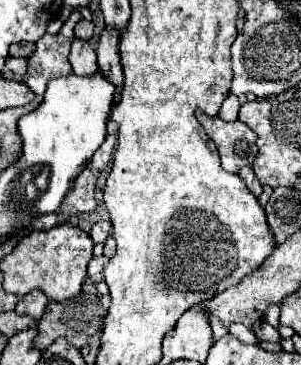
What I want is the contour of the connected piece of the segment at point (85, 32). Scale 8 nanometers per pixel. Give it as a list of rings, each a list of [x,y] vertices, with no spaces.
[[[80,20],[74,28],[74,34],[82,40],[90,40],[92,38],[92,32],[94,32],[94,24],[90,20]]]

